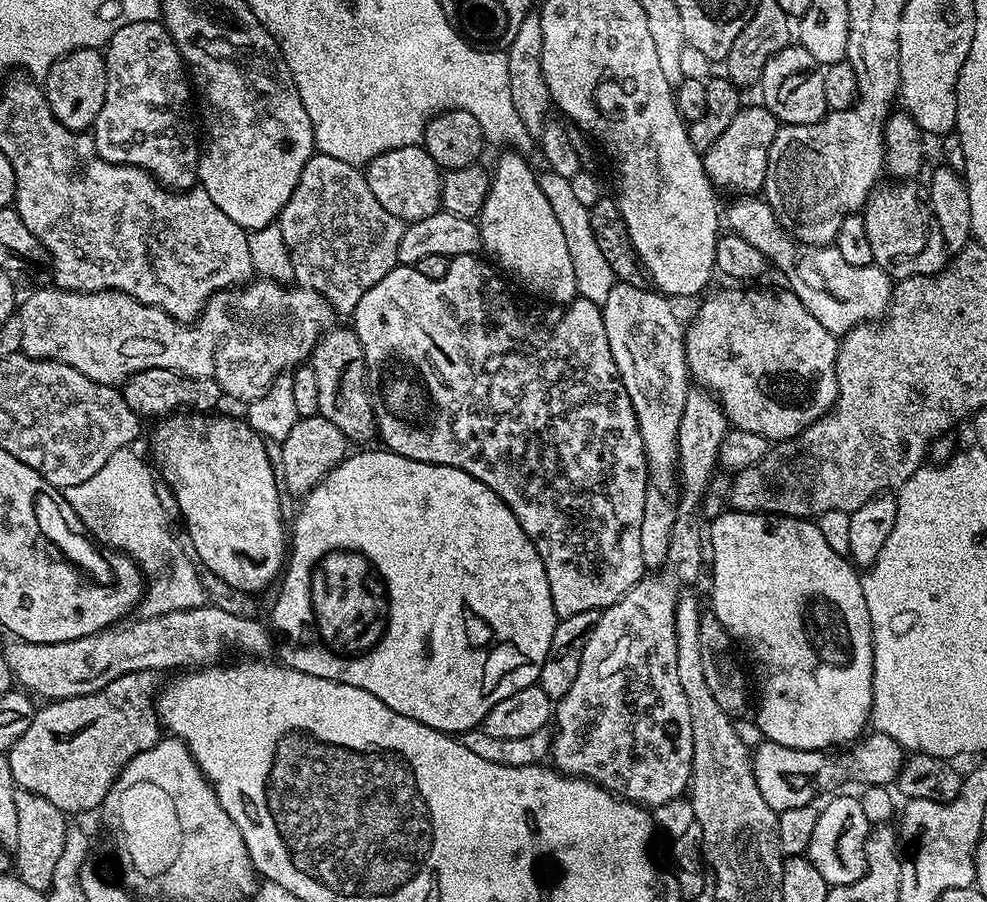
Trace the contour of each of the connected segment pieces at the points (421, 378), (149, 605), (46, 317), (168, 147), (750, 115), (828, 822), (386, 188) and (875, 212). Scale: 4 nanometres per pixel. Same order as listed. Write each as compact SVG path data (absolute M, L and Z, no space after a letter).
M479 255L451 257L446 278L437 280L418 274L414 266L394 267L386 278L382 278L382 282L378 282L378 286L372 286L366 294L362 294L358 306L351 312L350 324L358 334L358 342L362 342L368 388L374 397L372 409L376 412L376 431L379 439L384 439L383 447L387 451L418 462L466 470L466 474L490 486L490 490L494 490L494 494L510 506L514 518L518 518L522 530L526 530L534 542L542 558L542 566L546 566L546 582L550 582L550 598L557 617L582 614L582 610L600 612L614 606L614 602L618 602L646 575L642 562L642 514L646 510L646 494L650 490L650 473L648 463L644 461L644 443L638 430L638 418L634 414L630 394L626 394L626 386L618 374L618 366L610 354L610 338L606 338L601 305L577 298L563 306L531 308L516 300L515 294L504 285L505 277L487 259L480 259Z
M131 447L118 450L118 454L114 454L102 470L98 470L98 474L86 478L86 482L78 482L78 486L63 489L64 498L72 507L73 517L85 524L83 527L93 541L109 544L109 549L124 553L140 565L146 577L142 601L144 616L161 616L174 610L205 607L201 569L189 549L176 541L168 525L153 469L148 469L143 458L135 456L132 451Z
M265 278L216 292L208 299L194 326L175 320L160 308L138 302L125 292L71 292L68 288L55 286L40 288L25 300L23 297L18 315L22 322L20 351L35 360L53 360L74 366L74 370L86 374L86 378L111 386L123 385L129 376L142 370L174 370L184 376L210 378L220 384L225 397L233 396L243 402L262 398L279 376L303 365L311 357L322 333L334 324L332 305L314 290Z
M160 20L130 22L109 38L103 53L106 98L90 132L97 154L111 164L145 168L169 190L193 187L202 144L196 141L197 121L192 121L190 76L172 35Z
M763 106L757 108L741 107L738 114L734 114L734 122L726 126L726 130L703 153L704 169L717 189L725 188L732 194L756 194L763 189L766 178L766 162L770 142L774 142L774 134L778 127L778 121L770 110Z
M844 794L833 795L833 800L825 808L823 806L819 809L806 853L809 862L817 868L818 874L822 874L822 878L826 878L829 886L858 882L858 878L864 876L866 867L864 847L870 825L862 810L862 802L856 794L840 795Z
M420 144L402 146L398 150L378 154L378 158L374 158L366 165L364 177L374 193L374 198L378 198L378 202L382 202L382 207L390 210L390 214L394 214L400 220L405 222L421 220L441 211L442 169Z
M892 182L892 185L888 184L883 188L883 186L877 187L873 191L872 195L868 198L868 203L864 205L862 209L862 215L864 221L866 222L866 238L870 238L870 250L872 251L872 259L876 267L881 268L887 276L891 276L893 281L903 282L906 278L911 276L934 276L937 272L944 271L949 259L950 253L947 248L945 248L944 243L942 242L942 230L938 230L938 222L934 218L932 213L932 208L928 204L927 199L922 195L921 189L920 192L915 188L915 183L912 182Z

